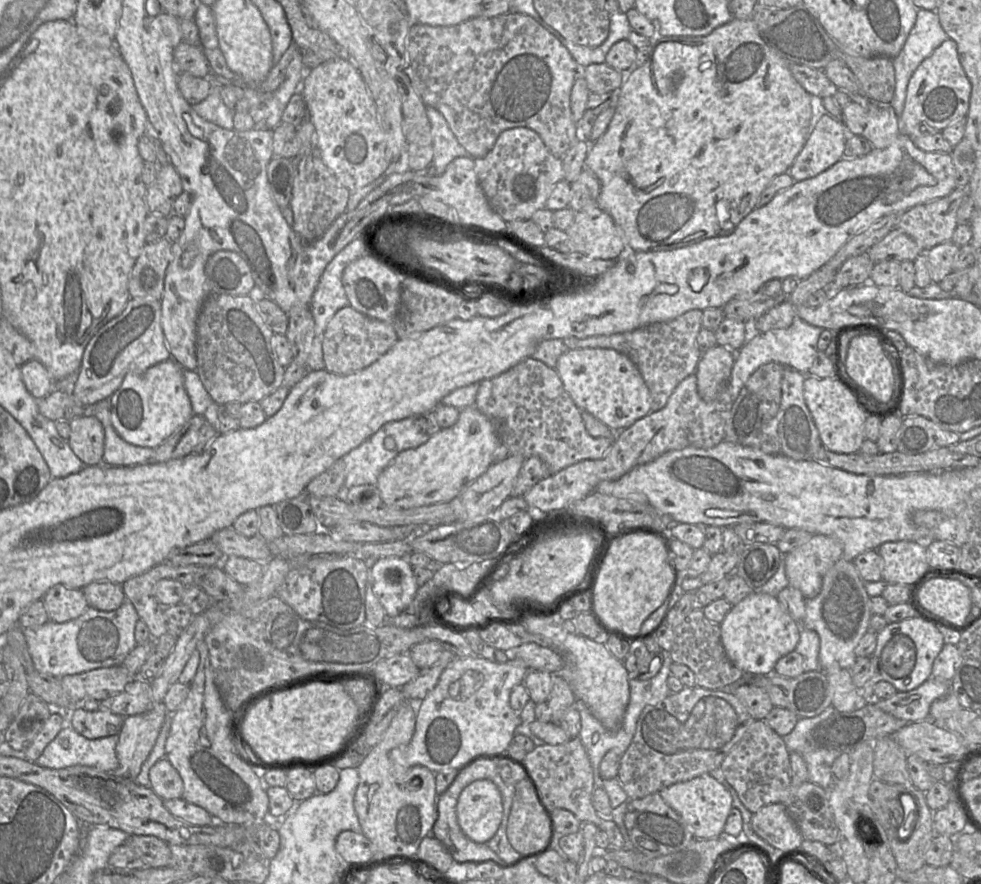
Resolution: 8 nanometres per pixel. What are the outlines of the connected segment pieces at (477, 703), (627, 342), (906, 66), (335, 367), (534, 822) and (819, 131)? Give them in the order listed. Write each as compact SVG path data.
M480 656L455 658L443 670L435 687L418 706L415 730L409 744L391 749L388 757L405 768L422 765L437 773L457 769L477 753L507 751L513 741L514 730L521 723L520 713L510 706L510 694L516 685L523 683L529 670L525 662L519 658L510 658L505 663L491 662Z
M698 309L690 310L679 317L661 323L651 324L633 331L617 333L613 335L592 336L588 338L568 337L563 339L569 350L583 348L608 348L614 349L626 355L638 368L651 394L651 412L661 410L677 387L677 385L691 374L695 373L701 352L697 347L697 335L702 329L703 311Z
M918 9L916 22L901 51L893 58L895 94L890 105L899 118L904 110L907 86L918 66L938 48L948 35L936 11Z
M348 305L340 309L326 327L322 342L325 369L335 374L360 371L378 360L398 339L393 323L372 318Z
M526 775L515 788L507 824L508 841L515 851L523 855L542 849L549 835L549 819Z
M824 114L789 169L795 181L818 175L844 157L848 132L841 119Z

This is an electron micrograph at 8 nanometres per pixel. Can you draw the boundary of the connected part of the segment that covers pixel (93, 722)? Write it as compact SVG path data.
M76 706L72 716L72 726L77 733L85 738L98 739L118 735L124 718L110 711L87 711Z

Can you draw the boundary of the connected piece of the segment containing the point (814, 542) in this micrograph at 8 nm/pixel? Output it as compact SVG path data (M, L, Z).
M814 534L811 539L784 555L785 572L789 586L798 589L806 599L816 597L821 591L824 574L842 558L843 546L836 538Z

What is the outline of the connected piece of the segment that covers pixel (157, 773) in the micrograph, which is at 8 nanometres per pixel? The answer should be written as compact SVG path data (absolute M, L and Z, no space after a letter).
M166 757L158 760L151 767L149 781L152 790L162 800L182 798L182 778Z

